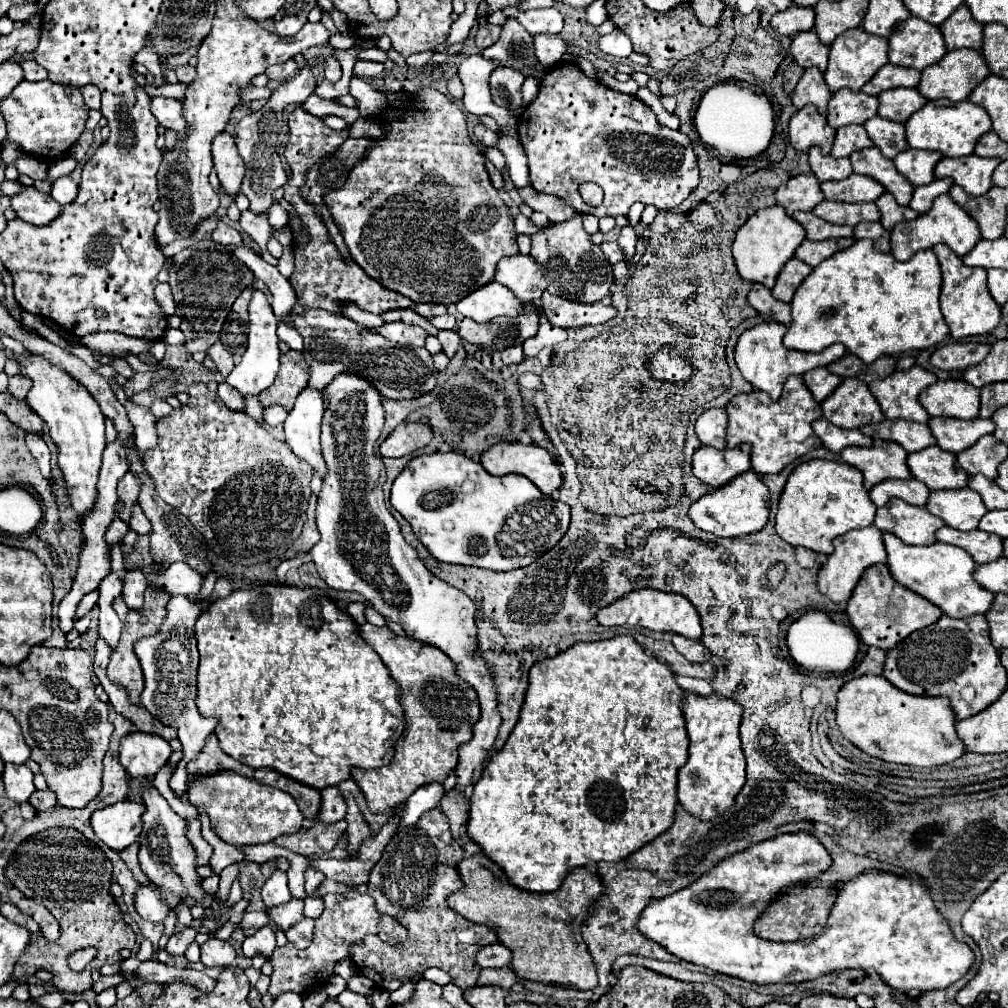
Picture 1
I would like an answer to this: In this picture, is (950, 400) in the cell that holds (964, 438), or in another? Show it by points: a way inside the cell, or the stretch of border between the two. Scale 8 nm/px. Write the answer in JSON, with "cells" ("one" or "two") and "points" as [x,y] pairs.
{"cells":"two","points":[[930,418],[943,416],[954,417],[955,419],[971,420],[976,419],[979,416]]}

